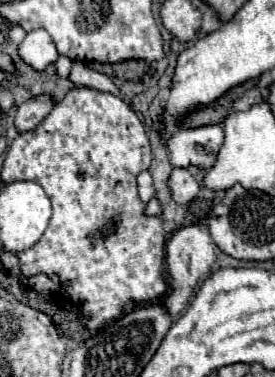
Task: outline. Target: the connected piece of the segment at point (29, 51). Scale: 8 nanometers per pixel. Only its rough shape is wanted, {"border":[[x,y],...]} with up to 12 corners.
{"border":[[45,29],[29,31],[19,57],[45,71],[59,55]]}

